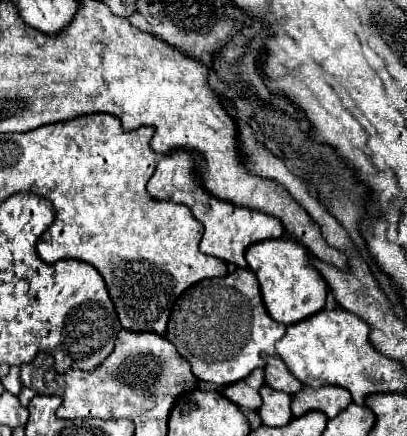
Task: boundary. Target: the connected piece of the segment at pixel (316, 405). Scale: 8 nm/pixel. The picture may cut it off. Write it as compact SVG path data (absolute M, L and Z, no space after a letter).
M304 387L300 393L292 397L292 413L294 417L302 417L308 411L322 411L330 419L336 417L342 409L352 403L352 395L342 387Z

